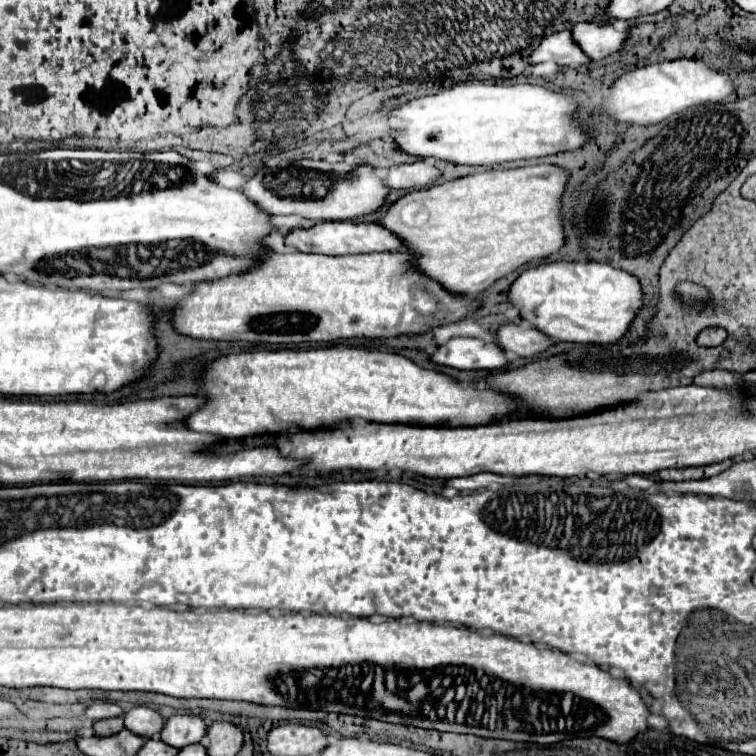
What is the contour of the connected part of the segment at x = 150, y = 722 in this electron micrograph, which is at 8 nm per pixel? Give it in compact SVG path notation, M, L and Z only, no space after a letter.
M135 707L125 713L125 727L147 739L157 739L163 725L163 717L149 707Z

